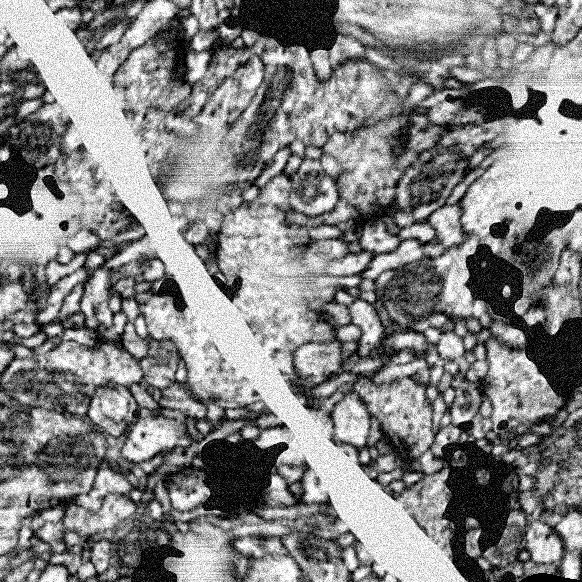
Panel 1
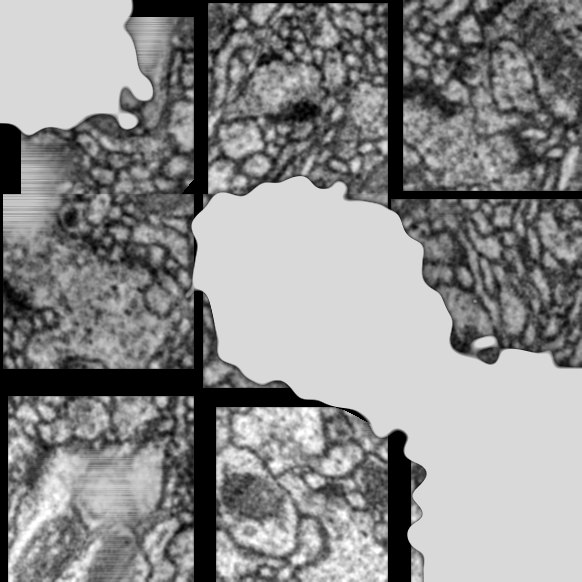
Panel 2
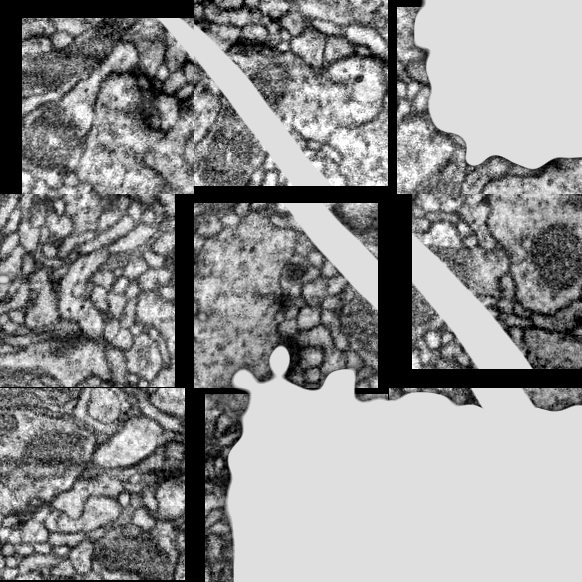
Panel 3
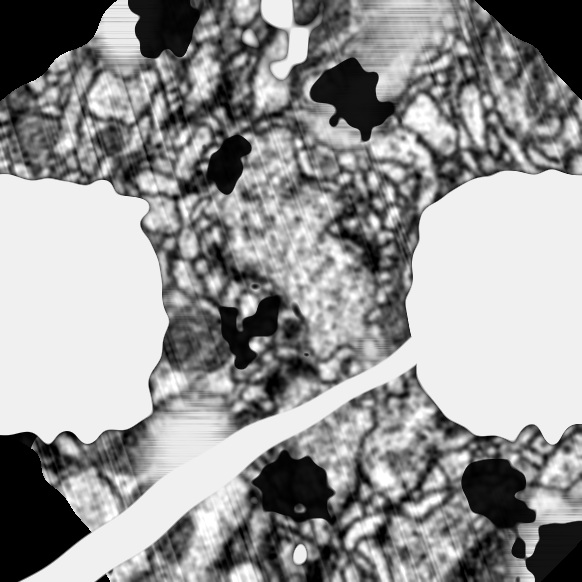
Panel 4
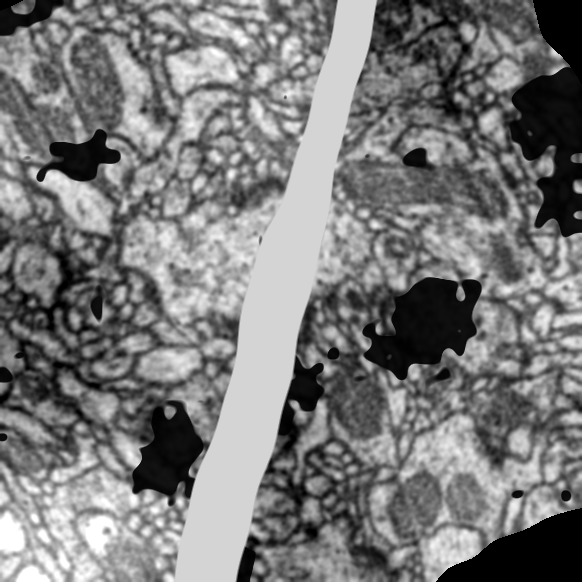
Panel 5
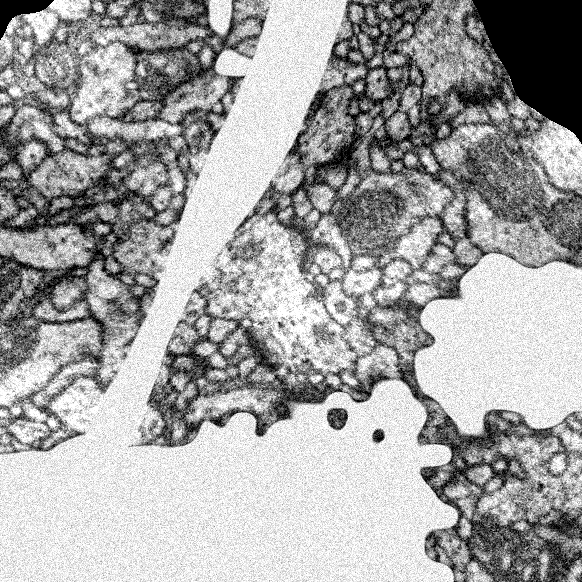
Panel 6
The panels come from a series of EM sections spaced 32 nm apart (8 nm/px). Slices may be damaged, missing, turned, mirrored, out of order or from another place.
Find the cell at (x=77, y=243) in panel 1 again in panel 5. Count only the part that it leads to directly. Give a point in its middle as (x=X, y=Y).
(x=291, y=54)

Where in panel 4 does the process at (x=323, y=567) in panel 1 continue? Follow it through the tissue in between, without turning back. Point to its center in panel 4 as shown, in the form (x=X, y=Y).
(x=98, y=138)

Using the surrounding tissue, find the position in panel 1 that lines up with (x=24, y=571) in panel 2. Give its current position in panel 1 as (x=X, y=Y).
(x=21, y=377)

